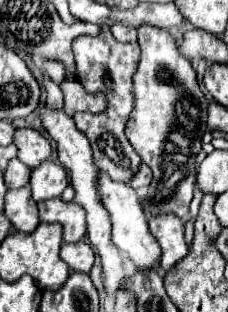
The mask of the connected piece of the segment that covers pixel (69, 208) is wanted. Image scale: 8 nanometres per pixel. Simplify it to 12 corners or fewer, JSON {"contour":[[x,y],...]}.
{"contour":[[61,198],[39,202],[41,222],[59,222],[65,242],[87,232],[85,212]]}

